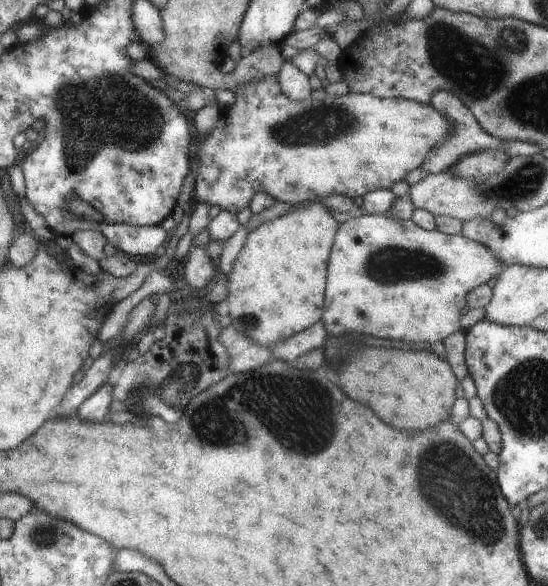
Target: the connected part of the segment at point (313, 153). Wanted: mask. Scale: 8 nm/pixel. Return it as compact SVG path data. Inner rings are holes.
M267 75L262 77L256 84L242 86L234 93L235 100L232 106L226 106L221 110L216 126L202 142L197 156L200 161L195 175L191 198L193 203L199 201L207 202L211 206L215 204L220 209L235 213L248 206L253 194L263 192L275 198L276 201L287 205L298 205L308 203L316 197L326 195L342 195L348 198L364 196L368 191L376 189L389 189L394 182L400 182L411 170L420 167L424 158L433 149L436 149L449 135L453 133L453 124L443 115L438 114L428 103L417 103L408 99L387 98L383 99L366 93L346 93L337 97L324 95L322 100L313 100L309 96L301 101L293 101L286 98L279 89L279 84L275 81L275 76Z

